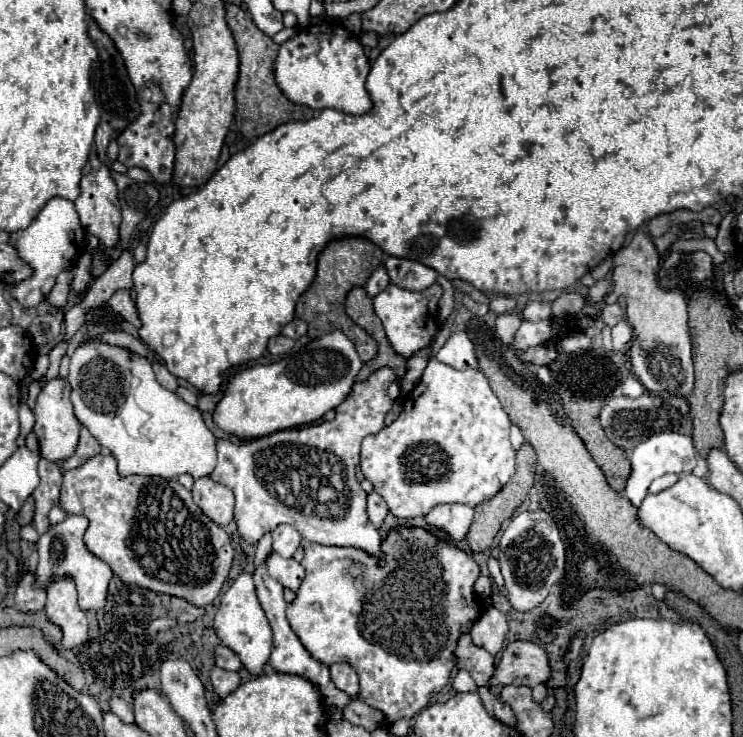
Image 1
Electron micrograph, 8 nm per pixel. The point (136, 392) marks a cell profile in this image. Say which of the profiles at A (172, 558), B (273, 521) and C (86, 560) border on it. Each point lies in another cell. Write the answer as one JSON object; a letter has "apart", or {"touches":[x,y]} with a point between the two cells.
{"A":{"touches":[135,473]},"B":{"touches":[217,455]},"C":"apart"}

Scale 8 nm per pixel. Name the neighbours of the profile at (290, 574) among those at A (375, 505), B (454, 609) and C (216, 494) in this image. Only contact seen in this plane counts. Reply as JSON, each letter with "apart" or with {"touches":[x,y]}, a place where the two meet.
{"A":"apart","B":{"touches":[303,577]},"C":"apart"}

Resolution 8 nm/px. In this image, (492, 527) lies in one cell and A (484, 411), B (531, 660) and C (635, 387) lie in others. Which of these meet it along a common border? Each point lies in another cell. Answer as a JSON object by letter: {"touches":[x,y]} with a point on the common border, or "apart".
{"A":{"touches":[504,486]},"B":"apart","C":"apart"}

